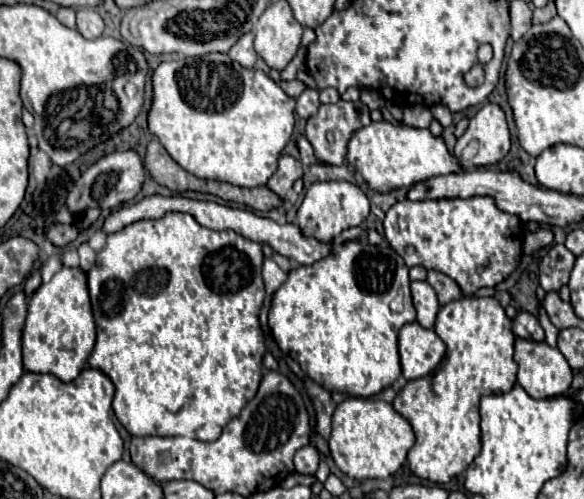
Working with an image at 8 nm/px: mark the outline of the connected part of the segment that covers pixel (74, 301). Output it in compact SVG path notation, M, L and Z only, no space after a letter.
M62 267L48 283L42 283L28 303L26 327L22 333L24 369L32 373L52 373L60 381L72 381L86 367L96 341L88 281L80 267Z

